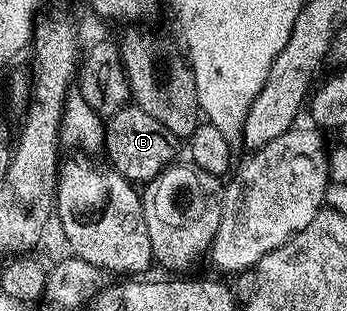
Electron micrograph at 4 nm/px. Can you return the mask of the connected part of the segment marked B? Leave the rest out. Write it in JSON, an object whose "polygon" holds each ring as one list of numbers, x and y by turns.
{"polygon":[[128,106,117,110,106,121,103,133,102,151,107,152,106,163,119,175,132,182,146,182,155,176,159,176,169,167,176,163,180,148,180,137,173,135,153,114,145,114,138,106]]}

